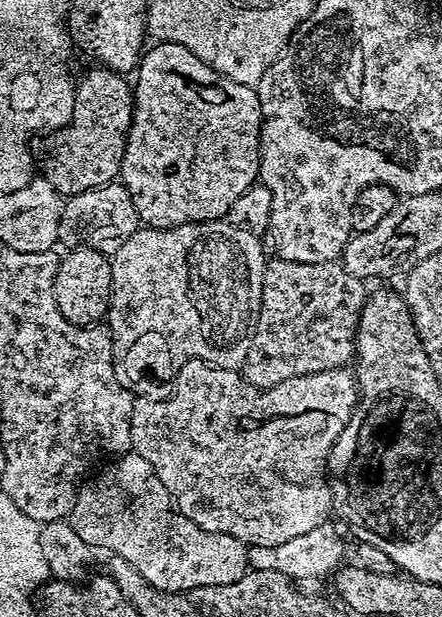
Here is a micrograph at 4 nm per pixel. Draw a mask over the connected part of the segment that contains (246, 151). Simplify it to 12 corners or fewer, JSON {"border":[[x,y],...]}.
{"border":[[144,50],[121,182],[148,227],[259,179],[255,87]]}

